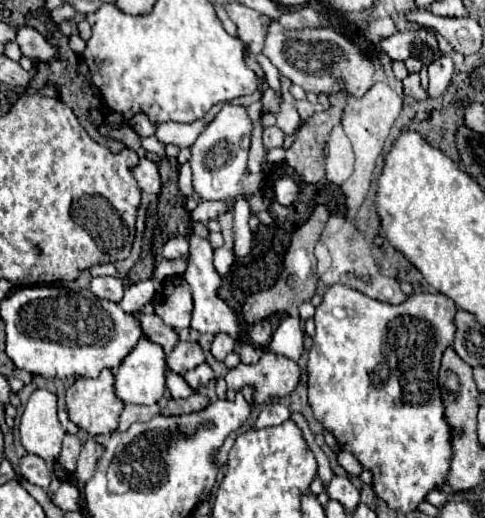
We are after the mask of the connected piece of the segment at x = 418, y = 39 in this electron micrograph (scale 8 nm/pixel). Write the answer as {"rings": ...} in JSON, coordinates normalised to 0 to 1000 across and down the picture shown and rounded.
{"rings":[[[880,52],[819,60],[814,68],[790,75],[786,91],[810,118],[835,118],[839,110],[860,110],[864,118],[872,118],[872,125],[885,125],[893,114],[909,110],[897,60]]]}

